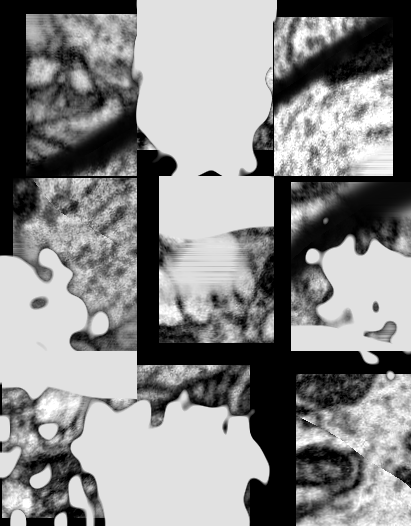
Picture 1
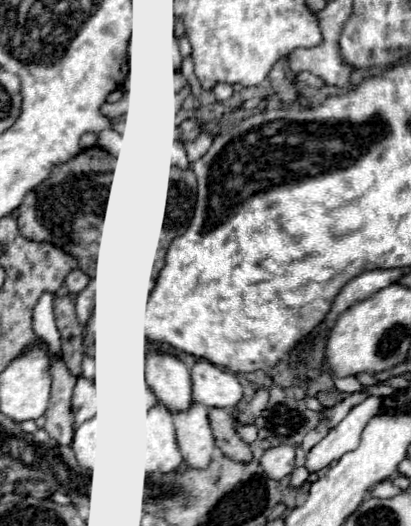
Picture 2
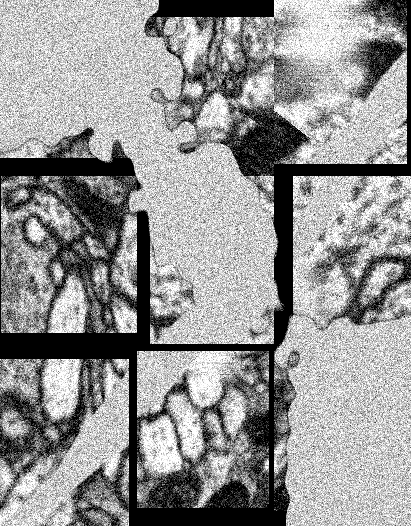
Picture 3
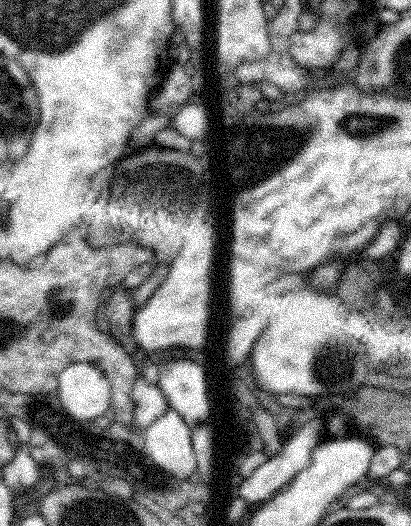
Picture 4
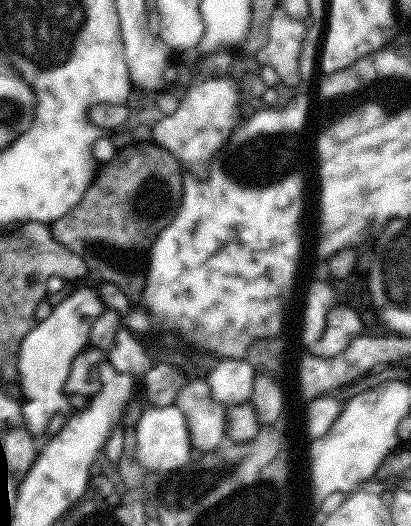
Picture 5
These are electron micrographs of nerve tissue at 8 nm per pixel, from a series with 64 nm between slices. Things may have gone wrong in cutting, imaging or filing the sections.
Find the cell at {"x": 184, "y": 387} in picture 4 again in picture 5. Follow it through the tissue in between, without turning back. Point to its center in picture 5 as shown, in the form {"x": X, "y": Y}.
{"x": 128, "y": 356}

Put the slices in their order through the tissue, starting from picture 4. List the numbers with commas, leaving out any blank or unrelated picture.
4, 2, 1, 3, 5

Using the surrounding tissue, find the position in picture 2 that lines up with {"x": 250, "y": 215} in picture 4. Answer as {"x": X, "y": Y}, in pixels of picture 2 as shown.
{"x": 294, "y": 217}

